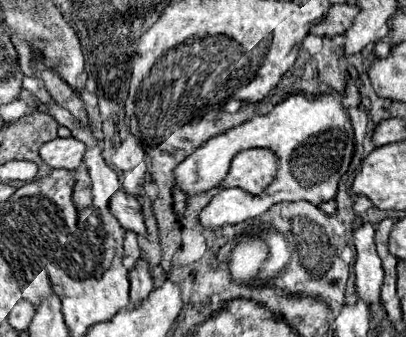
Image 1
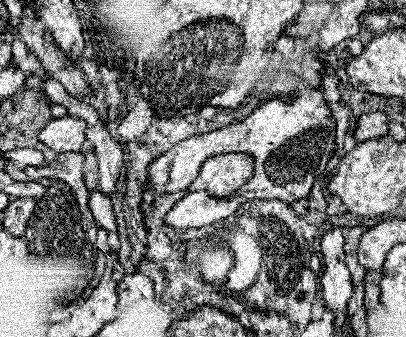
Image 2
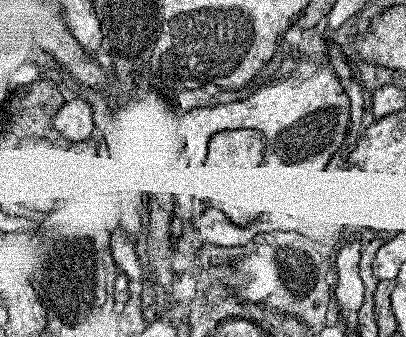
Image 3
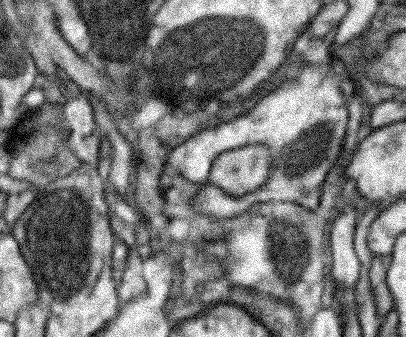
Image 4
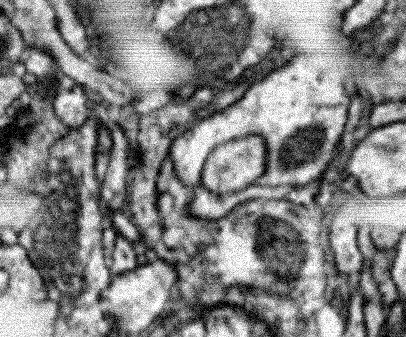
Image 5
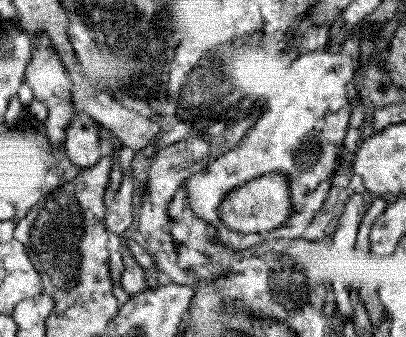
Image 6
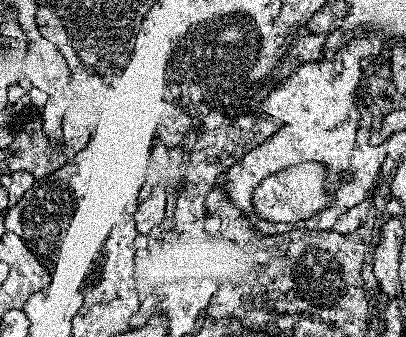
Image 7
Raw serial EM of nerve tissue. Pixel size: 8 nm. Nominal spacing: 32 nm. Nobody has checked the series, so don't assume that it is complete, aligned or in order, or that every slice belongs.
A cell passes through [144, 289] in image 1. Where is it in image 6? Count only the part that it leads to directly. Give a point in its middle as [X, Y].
[134, 279]

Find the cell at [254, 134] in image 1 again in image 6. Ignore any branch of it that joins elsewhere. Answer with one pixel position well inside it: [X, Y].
[305, 109]

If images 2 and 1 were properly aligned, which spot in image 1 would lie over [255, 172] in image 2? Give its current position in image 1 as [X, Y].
[282, 170]

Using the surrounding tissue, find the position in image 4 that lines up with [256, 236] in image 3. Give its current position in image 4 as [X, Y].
[252, 206]

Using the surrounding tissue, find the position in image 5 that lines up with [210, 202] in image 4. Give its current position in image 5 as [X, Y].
[197, 207]

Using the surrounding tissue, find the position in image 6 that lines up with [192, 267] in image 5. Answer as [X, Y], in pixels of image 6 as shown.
[205, 292]

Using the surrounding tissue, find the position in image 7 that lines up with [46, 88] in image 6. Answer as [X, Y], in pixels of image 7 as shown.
[45, 79]

